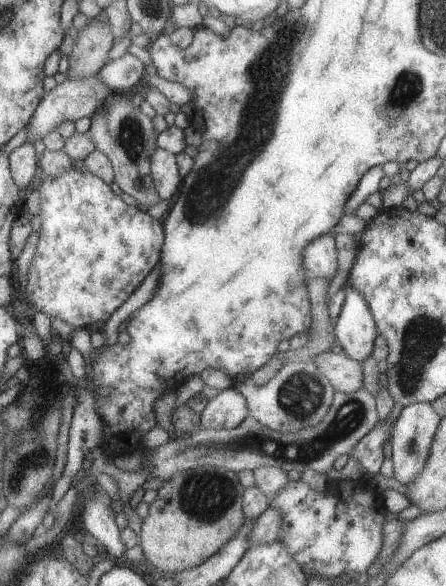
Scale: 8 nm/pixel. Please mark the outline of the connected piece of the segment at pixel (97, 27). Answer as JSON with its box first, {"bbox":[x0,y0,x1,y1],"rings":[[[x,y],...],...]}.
{"bbox":[68,21,115,78],"rings":[[[93,21],[79,32],[70,58],[68,78],[87,78],[98,75],[109,59],[109,52],[115,44],[109,25]]]}

